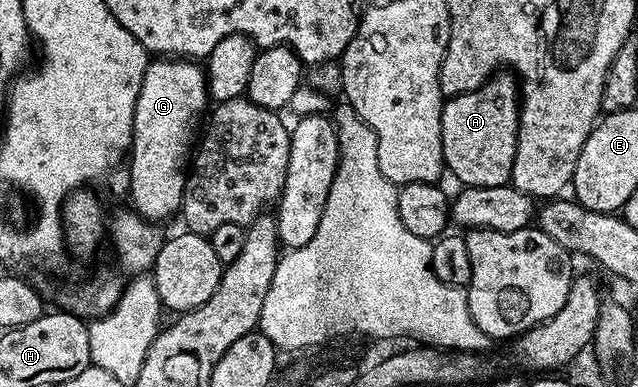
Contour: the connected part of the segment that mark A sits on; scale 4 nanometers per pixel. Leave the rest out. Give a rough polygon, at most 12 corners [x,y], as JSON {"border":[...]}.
{"border":[[494,73],[446,98],[448,174],[467,187],[513,177],[519,83]]}

